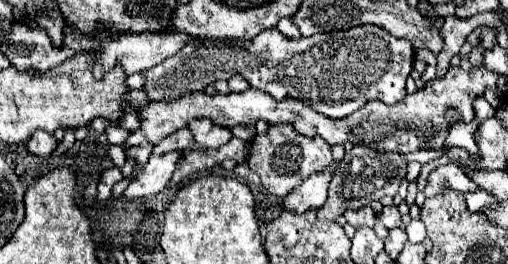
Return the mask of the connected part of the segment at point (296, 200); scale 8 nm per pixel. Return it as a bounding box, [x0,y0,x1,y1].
[283,161,339,213]

